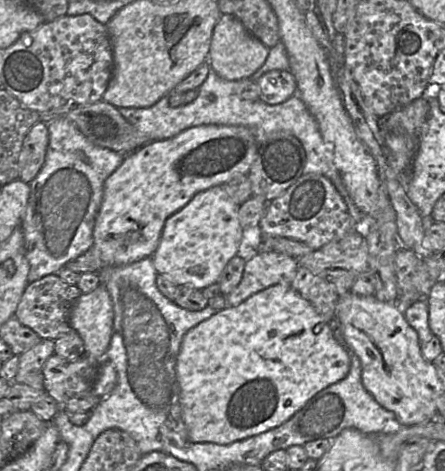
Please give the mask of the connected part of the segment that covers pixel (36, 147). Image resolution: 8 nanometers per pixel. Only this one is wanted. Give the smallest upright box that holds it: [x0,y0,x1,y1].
[19,119,49,183]

